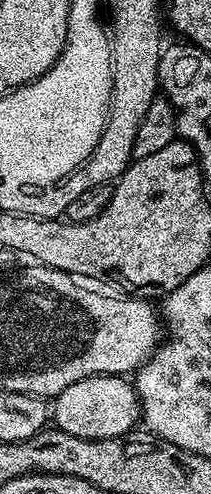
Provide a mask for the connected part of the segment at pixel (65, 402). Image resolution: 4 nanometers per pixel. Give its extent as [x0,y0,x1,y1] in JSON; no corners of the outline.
[51,374,141,440]

